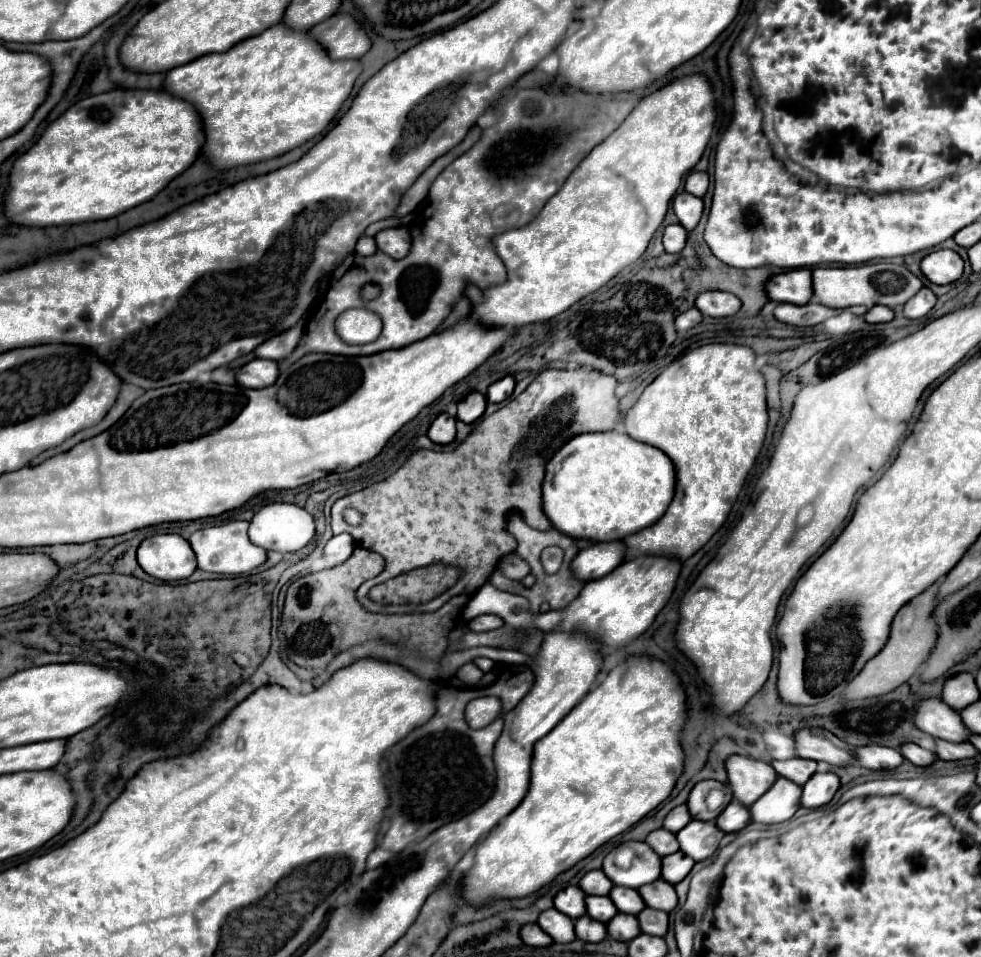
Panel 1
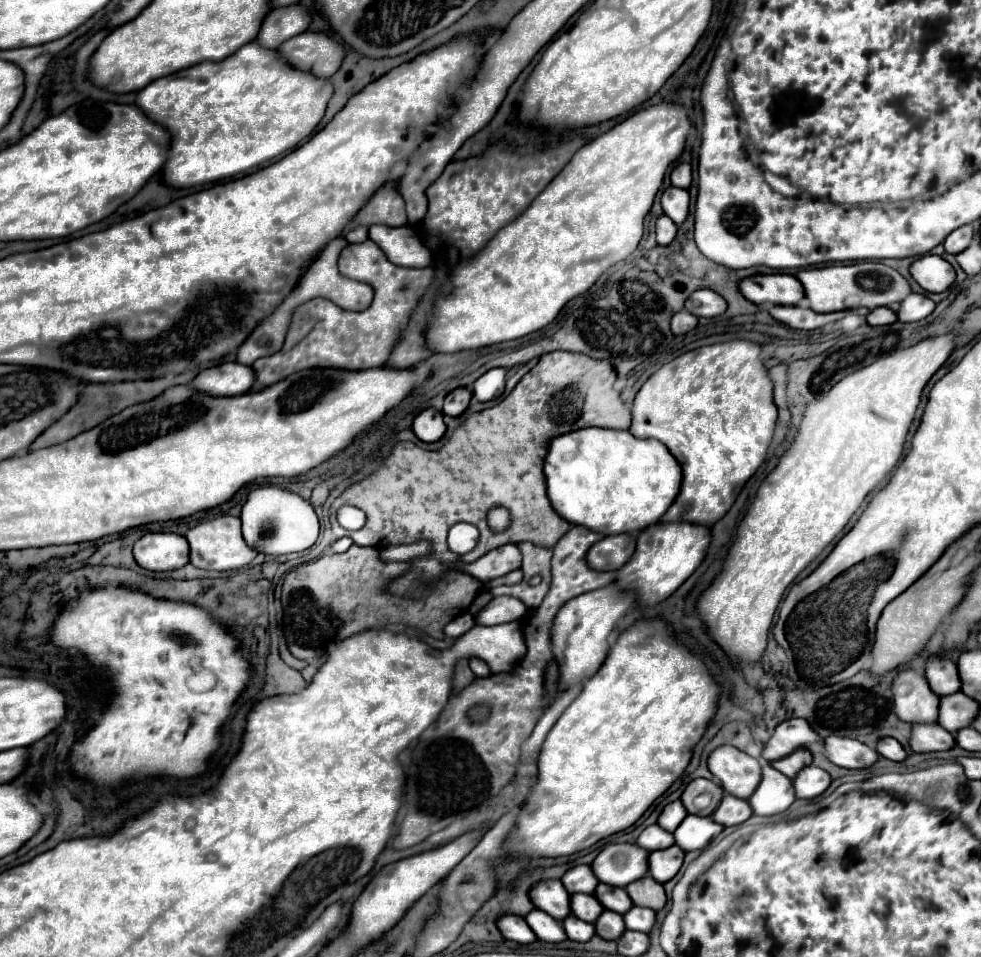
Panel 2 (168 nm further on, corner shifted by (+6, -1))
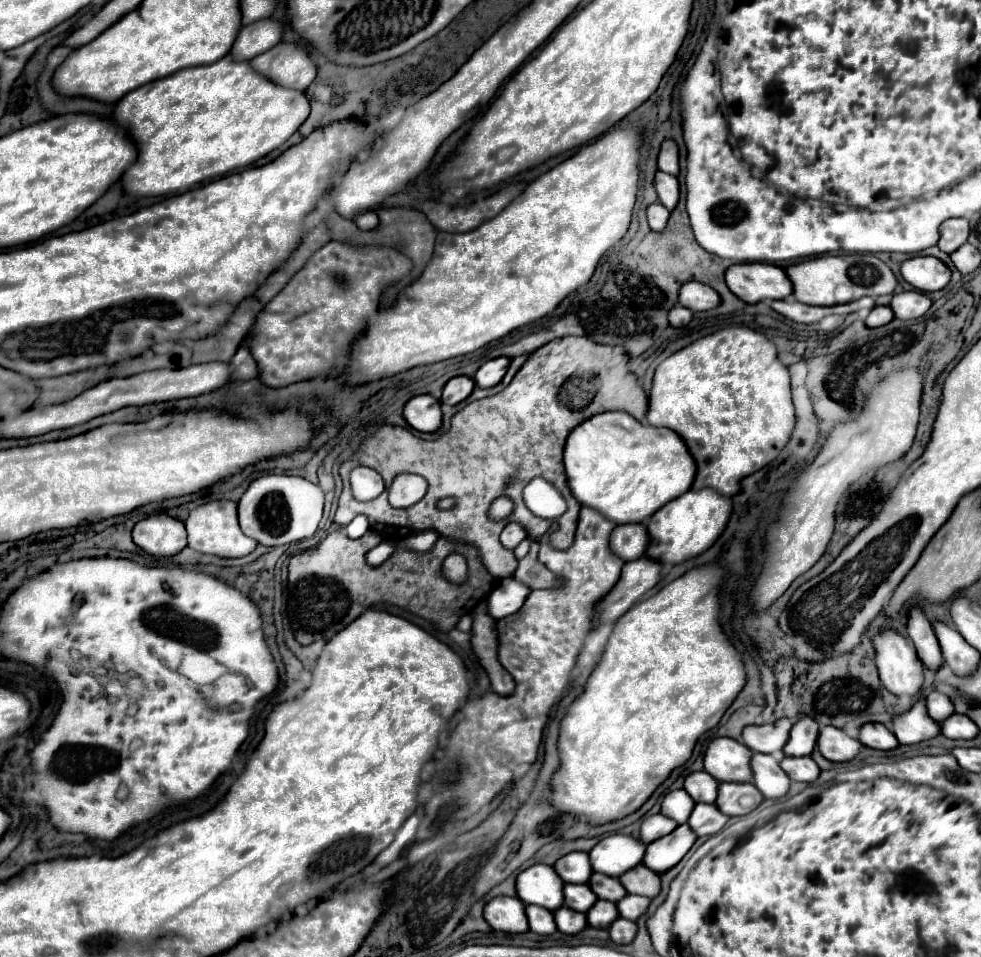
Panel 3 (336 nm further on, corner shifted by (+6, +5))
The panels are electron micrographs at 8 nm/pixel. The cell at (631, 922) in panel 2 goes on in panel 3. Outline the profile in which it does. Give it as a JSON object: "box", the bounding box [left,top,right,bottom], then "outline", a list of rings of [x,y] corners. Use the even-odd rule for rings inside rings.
{"box":[617,894,649,920],"outline":[[[627,894],[623,900],[617,902],[617,910],[623,918],[627,920],[637,920],[641,914],[647,912],[649,908],[649,898],[645,896],[633,896],[633,894]]]}

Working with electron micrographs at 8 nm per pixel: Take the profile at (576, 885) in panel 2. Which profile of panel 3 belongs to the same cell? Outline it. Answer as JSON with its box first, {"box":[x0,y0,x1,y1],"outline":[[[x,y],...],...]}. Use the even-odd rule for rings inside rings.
{"box":[555,852,593,884],"outline":[[[571,852],[571,854],[557,860],[555,872],[567,884],[587,884],[593,868],[591,868],[589,856],[585,852]]]}

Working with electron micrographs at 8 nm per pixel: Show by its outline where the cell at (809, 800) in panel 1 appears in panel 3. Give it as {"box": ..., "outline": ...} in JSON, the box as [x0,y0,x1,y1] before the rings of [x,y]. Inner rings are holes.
{"box":[781,756,821,784],"outline":[[[803,756],[803,758],[781,758],[781,768],[785,770],[785,774],[793,780],[793,782],[805,782],[811,784],[819,778],[821,770],[819,766],[811,760],[811,756]]]}

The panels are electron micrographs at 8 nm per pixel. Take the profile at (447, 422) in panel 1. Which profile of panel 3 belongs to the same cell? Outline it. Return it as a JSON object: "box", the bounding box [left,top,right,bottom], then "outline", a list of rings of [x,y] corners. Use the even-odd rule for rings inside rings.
{"box":[403,396,441,432],"outline":[[[415,396],[405,404],[403,416],[411,428],[419,432],[435,432],[441,426],[441,408],[439,400],[433,396]]]}

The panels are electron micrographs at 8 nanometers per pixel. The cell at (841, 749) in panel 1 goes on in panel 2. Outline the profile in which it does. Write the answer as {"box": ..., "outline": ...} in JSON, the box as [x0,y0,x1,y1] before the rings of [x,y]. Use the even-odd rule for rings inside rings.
{"box":[761,718,819,762],"outline":[[[791,718],[791,720],[781,722],[775,728],[771,738],[763,744],[761,756],[767,762],[775,762],[779,758],[785,758],[799,746],[809,748],[817,740],[819,740],[819,736],[811,730],[811,726],[807,726],[807,722],[803,722],[803,718]]]}

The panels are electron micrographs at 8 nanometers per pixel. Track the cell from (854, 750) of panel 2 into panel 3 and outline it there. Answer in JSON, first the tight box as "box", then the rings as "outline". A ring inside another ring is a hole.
{"box":[817,726,861,762],"outline":[[[827,726],[819,732],[817,750],[823,754],[823,758],[827,758],[831,762],[849,762],[859,754],[861,742],[847,736],[839,728]]]}

